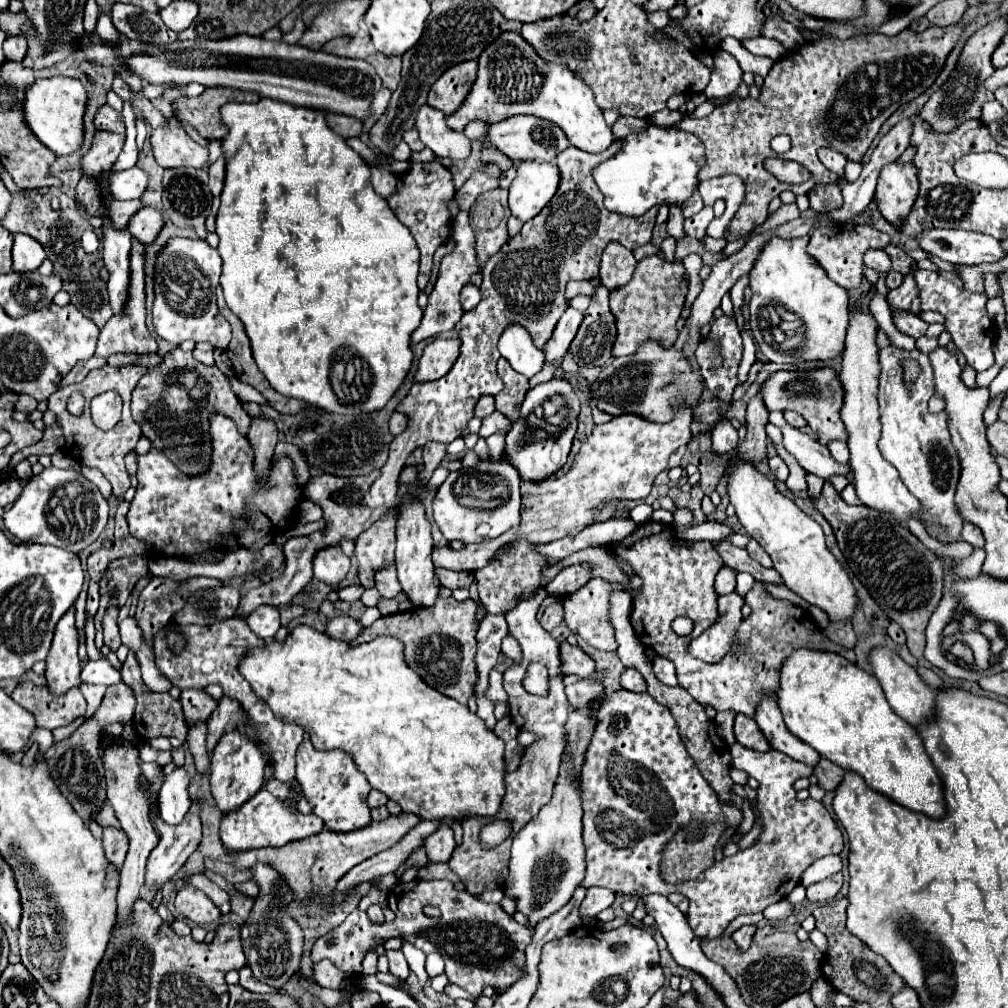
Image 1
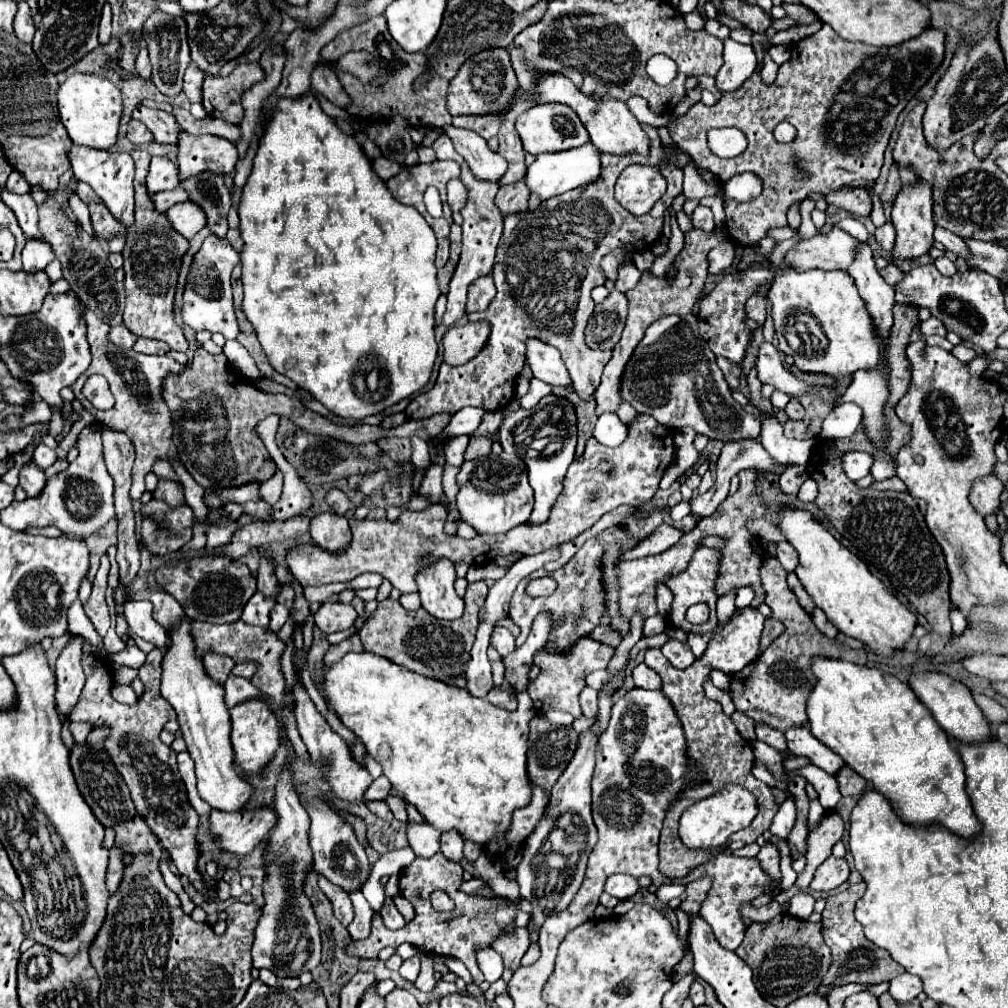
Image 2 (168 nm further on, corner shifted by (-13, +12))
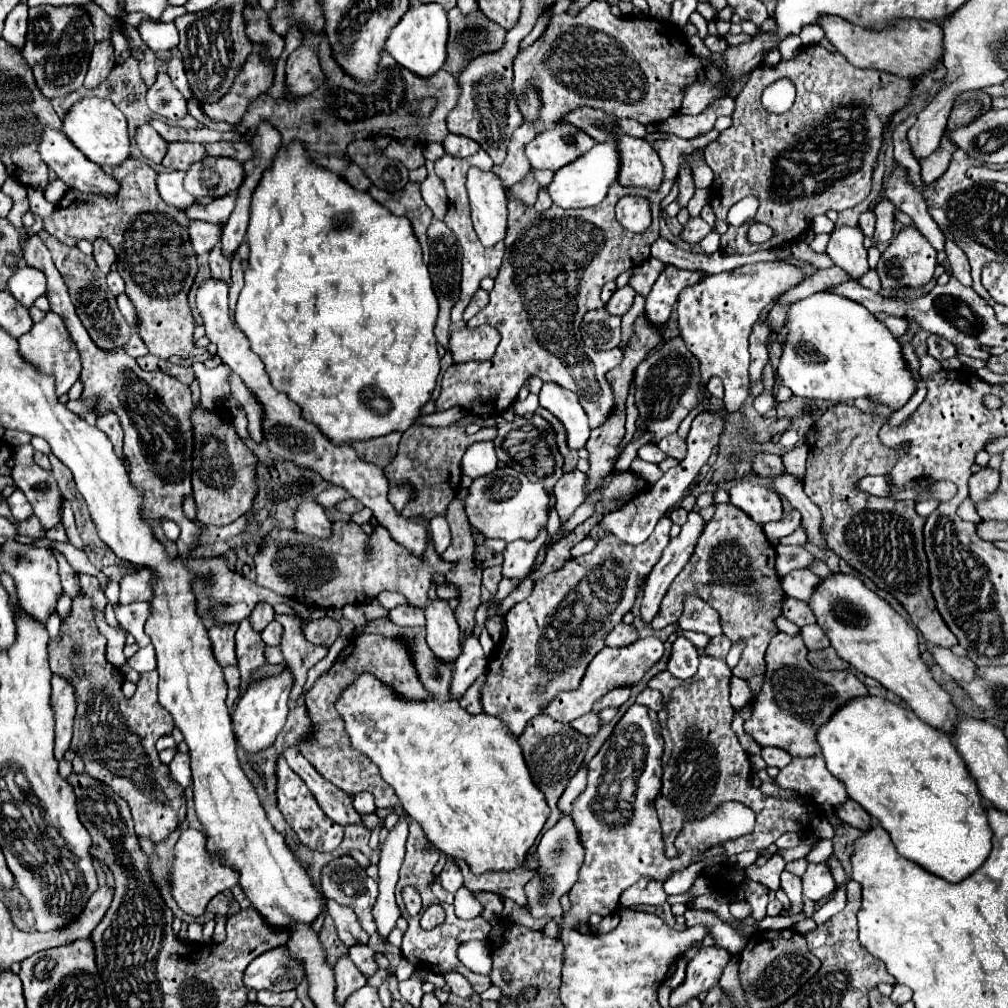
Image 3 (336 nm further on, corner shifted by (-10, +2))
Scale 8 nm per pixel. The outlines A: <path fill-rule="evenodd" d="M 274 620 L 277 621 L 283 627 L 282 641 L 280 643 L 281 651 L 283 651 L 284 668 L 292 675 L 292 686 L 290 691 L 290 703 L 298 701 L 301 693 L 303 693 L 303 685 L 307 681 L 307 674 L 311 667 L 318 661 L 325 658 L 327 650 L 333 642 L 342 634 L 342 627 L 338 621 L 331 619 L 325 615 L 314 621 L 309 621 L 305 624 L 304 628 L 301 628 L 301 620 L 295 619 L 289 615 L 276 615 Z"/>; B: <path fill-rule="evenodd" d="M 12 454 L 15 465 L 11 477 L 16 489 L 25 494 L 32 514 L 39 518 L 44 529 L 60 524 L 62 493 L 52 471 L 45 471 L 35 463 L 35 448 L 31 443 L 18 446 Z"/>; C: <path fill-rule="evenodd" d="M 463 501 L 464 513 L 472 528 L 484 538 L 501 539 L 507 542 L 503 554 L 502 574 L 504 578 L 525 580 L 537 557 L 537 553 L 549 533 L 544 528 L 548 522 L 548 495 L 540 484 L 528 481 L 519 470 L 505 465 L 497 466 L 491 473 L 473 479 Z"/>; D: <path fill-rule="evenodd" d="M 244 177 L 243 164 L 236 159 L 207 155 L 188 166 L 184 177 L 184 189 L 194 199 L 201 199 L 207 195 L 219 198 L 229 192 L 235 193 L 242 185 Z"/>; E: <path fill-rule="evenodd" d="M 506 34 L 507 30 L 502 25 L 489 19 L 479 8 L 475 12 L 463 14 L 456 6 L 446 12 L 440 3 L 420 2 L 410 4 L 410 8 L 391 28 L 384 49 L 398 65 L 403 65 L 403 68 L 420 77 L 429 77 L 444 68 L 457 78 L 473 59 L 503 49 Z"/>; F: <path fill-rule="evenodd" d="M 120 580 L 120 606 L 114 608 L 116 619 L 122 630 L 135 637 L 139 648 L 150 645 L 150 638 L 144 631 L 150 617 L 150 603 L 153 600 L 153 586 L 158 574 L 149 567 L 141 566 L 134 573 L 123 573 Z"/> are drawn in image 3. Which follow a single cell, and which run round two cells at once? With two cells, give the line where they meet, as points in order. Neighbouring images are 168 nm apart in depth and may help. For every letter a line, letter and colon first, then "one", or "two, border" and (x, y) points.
A: two, border (302, 629), (303, 635), (311, 643), (327, 648)
B: one
C: two, border (543, 528), (532, 539), (519, 538), (511, 540), (508, 544)
D: one
E: two, border (447, 12), (448, 30), (445, 43), (444, 67)
F: two, border (149, 604), (143, 601), (136, 601), (120, 605)

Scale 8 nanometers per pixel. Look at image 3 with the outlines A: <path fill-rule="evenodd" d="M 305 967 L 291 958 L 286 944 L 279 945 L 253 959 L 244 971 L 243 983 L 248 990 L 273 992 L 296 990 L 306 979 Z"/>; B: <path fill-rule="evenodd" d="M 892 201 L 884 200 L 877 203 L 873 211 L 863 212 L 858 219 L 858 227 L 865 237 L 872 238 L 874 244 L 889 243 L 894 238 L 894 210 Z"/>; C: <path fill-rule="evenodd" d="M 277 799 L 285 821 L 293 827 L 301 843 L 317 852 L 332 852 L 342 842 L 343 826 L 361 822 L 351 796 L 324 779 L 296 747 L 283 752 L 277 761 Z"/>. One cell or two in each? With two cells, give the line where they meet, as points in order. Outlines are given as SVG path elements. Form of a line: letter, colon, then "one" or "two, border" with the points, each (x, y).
A: one
B: two, border (874, 210), (875, 224), (872, 238)
C: two, border (283, 756), (286, 764), (303, 781), (318, 806), (330, 818), (342, 826)

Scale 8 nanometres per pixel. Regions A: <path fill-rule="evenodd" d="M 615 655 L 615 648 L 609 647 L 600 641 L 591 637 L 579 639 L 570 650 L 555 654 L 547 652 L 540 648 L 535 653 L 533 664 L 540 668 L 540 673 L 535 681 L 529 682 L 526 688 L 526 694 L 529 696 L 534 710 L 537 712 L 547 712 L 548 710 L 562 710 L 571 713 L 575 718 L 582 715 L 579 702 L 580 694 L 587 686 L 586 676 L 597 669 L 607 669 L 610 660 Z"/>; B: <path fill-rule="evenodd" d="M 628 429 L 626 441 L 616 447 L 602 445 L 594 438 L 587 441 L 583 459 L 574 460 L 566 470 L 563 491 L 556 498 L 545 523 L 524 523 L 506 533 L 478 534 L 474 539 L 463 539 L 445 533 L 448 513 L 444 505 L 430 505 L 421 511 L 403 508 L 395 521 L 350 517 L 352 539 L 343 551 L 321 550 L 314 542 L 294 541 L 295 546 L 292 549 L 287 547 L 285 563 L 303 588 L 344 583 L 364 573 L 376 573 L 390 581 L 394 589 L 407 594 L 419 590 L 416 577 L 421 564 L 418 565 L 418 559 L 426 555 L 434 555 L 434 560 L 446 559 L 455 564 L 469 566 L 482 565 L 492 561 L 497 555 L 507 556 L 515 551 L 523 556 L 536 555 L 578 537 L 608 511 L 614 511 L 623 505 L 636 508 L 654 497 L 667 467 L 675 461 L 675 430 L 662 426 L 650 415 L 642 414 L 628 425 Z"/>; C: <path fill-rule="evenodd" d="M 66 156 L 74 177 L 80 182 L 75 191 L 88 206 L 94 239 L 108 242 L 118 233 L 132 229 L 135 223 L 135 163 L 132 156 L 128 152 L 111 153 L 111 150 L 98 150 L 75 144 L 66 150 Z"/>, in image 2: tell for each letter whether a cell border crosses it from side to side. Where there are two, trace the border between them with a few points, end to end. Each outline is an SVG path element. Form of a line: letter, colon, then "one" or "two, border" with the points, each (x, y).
A: one
B: one
C: two, border (80, 182), (85, 182), (103, 202), (109, 212), (126, 228)

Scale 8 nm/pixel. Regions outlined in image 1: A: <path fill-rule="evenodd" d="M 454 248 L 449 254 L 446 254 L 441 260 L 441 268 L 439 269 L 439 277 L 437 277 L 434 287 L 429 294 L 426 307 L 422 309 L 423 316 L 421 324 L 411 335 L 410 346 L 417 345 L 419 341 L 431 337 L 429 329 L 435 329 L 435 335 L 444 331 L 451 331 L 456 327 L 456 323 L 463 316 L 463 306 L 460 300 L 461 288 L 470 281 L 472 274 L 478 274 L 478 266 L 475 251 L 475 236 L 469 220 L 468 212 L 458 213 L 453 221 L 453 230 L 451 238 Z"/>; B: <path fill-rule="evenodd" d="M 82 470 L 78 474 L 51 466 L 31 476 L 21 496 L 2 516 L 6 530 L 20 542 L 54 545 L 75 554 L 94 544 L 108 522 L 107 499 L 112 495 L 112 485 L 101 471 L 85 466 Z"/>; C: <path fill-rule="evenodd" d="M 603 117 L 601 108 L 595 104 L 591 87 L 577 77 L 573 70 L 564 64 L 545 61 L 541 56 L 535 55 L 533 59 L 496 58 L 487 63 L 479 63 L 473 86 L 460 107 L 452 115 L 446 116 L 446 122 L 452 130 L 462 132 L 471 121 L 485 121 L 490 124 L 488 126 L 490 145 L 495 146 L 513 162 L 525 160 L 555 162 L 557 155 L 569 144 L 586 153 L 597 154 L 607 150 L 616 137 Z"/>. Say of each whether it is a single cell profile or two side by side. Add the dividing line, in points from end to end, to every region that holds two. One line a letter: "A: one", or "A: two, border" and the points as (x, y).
A: one
B: two, border (81, 475), (90, 481), (106, 500)
C: two, border (490, 124), (516, 114), (538, 116), (553, 122), (570, 143)

